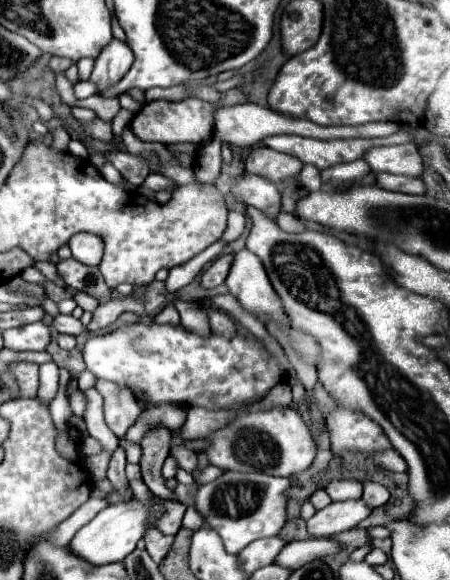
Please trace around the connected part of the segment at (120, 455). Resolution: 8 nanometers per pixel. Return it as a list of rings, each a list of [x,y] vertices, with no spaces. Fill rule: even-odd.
[[[117,448],[113,452],[113,458],[111,458],[111,464],[109,464],[109,470],[107,470],[107,480],[113,484],[113,490],[117,494],[121,494],[123,498],[129,498],[127,496],[129,482],[127,482],[127,476],[125,476],[125,464],[127,464],[125,448]]]

